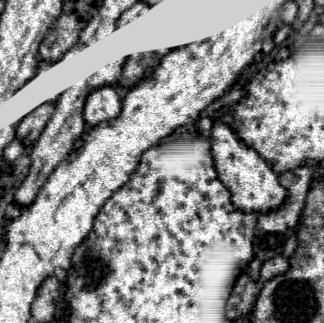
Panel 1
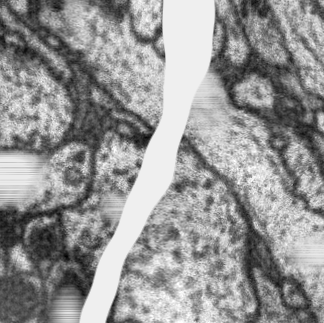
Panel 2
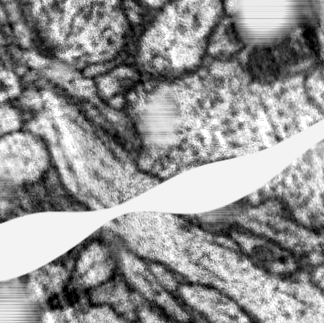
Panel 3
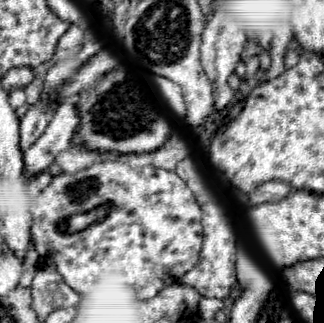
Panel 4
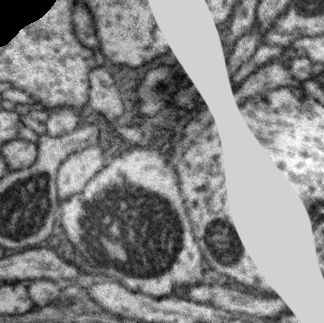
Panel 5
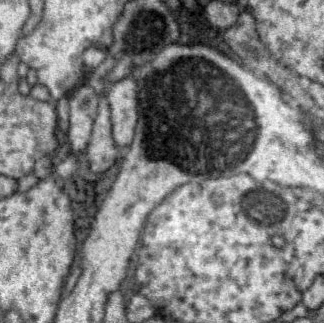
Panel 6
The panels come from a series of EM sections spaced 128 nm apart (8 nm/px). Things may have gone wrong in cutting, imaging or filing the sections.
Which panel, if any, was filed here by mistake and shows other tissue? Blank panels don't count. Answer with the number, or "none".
none

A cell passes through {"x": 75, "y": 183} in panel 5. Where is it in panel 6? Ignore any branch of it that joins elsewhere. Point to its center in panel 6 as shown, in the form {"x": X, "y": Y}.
{"x": 122, "y": 98}

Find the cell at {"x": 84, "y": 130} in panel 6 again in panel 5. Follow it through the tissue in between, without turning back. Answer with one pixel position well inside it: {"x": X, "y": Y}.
{"x": 59, "y": 121}

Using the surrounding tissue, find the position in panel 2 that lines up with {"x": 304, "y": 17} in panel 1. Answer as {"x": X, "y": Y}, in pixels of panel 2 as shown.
{"x": 0, "y": 10}

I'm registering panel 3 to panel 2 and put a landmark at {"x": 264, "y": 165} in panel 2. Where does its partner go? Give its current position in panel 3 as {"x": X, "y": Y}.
{"x": 180, "y": 256}

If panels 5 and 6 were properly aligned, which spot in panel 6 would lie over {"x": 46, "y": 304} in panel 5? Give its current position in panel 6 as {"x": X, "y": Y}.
{"x": 236, "y": 10}

